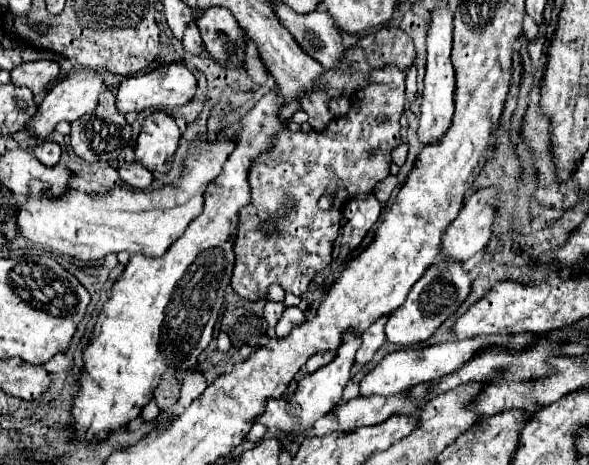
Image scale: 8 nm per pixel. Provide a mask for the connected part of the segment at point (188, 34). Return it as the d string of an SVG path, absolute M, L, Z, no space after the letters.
M191 21L189 25L187 25L187 29L185 29L185 33L183 33L183 47L185 47L185 51L189 51L189 53L201 53L201 49L203 49L203 41L201 41L201 33L199 33L199 29L197 29L197 23L195 21Z

